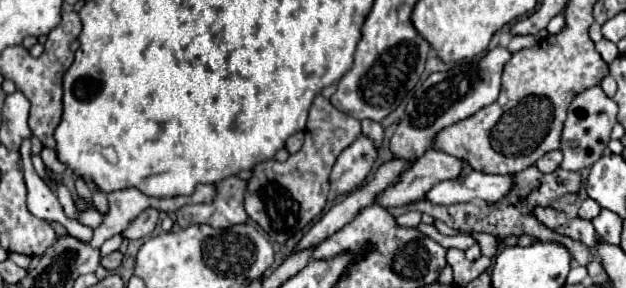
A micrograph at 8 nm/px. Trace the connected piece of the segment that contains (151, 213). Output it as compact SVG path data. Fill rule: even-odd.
M147 208L147 210L143 210L143 212L135 218L135 222L131 222L131 226L123 232L123 236L129 238L129 240L145 238L145 236L149 236L149 234L153 232L153 228L157 226L157 222L159 222L159 210Z

